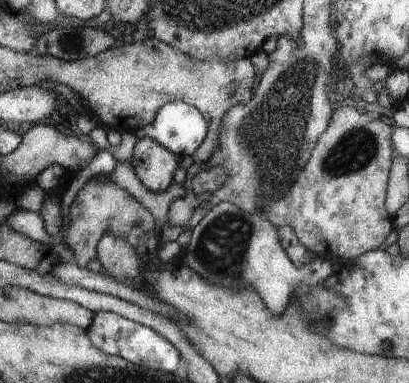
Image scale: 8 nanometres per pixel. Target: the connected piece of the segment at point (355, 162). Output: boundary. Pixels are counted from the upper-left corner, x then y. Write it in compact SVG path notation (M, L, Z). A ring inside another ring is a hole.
M339 105L334 120L322 134L291 193L279 197L279 201L263 205L261 214L277 227L291 227L303 245L319 257L331 255L355 260L355 257L363 256L371 249L382 248L382 243L393 230L393 219L385 209L389 169L393 163L391 129L387 123L372 118L368 113L359 113L353 106Z

